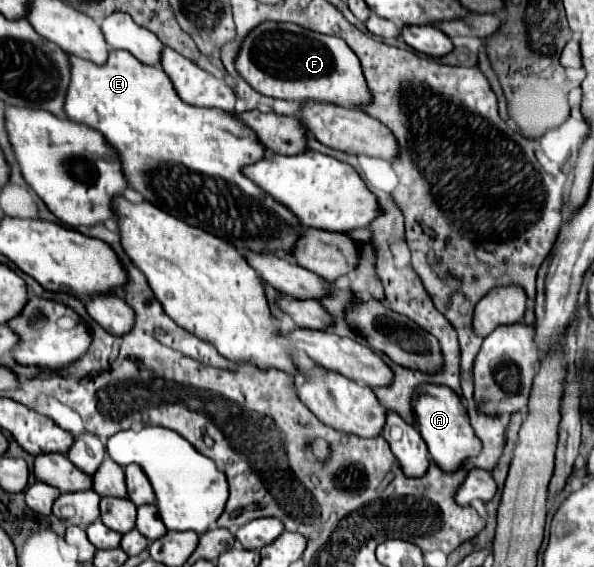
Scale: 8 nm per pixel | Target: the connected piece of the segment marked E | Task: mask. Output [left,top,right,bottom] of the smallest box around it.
[64,50,302,252]

